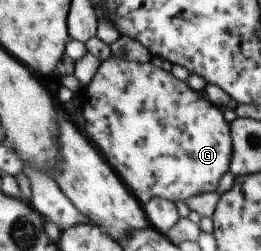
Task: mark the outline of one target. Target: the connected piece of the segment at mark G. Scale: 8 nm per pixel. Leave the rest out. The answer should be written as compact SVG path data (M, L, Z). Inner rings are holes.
M110 56L105 61L101 61L100 68L96 78L87 86L84 95L81 96L81 114L84 118L84 130L88 132L88 136L92 138L92 144L96 144L96 148L100 148L100 152L104 154L104 158L116 169L116 172L123 176L124 182L132 188L132 192L140 197L140 200L147 204L152 198L168 198L176 203L178 201L186 201L192 196L203 195L218 191L220 180L223 180L224 174L230 171L232 162L232 154L234 154L234 146L232 146L232 129L231 122L226 122L226 116L220 112L218 106L206 100L200 92L195 91L187 82L178 80L170 71L166 72L154 64L133 62L129 57L117 58Z

